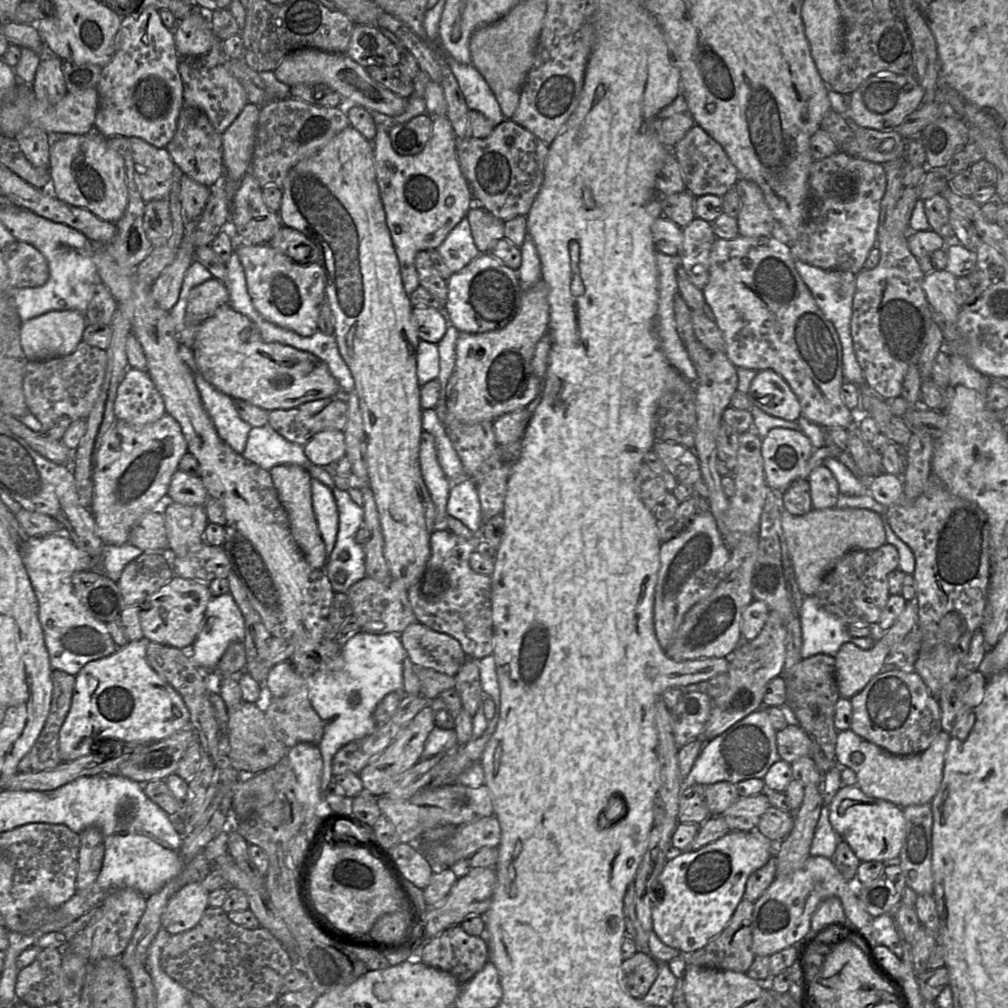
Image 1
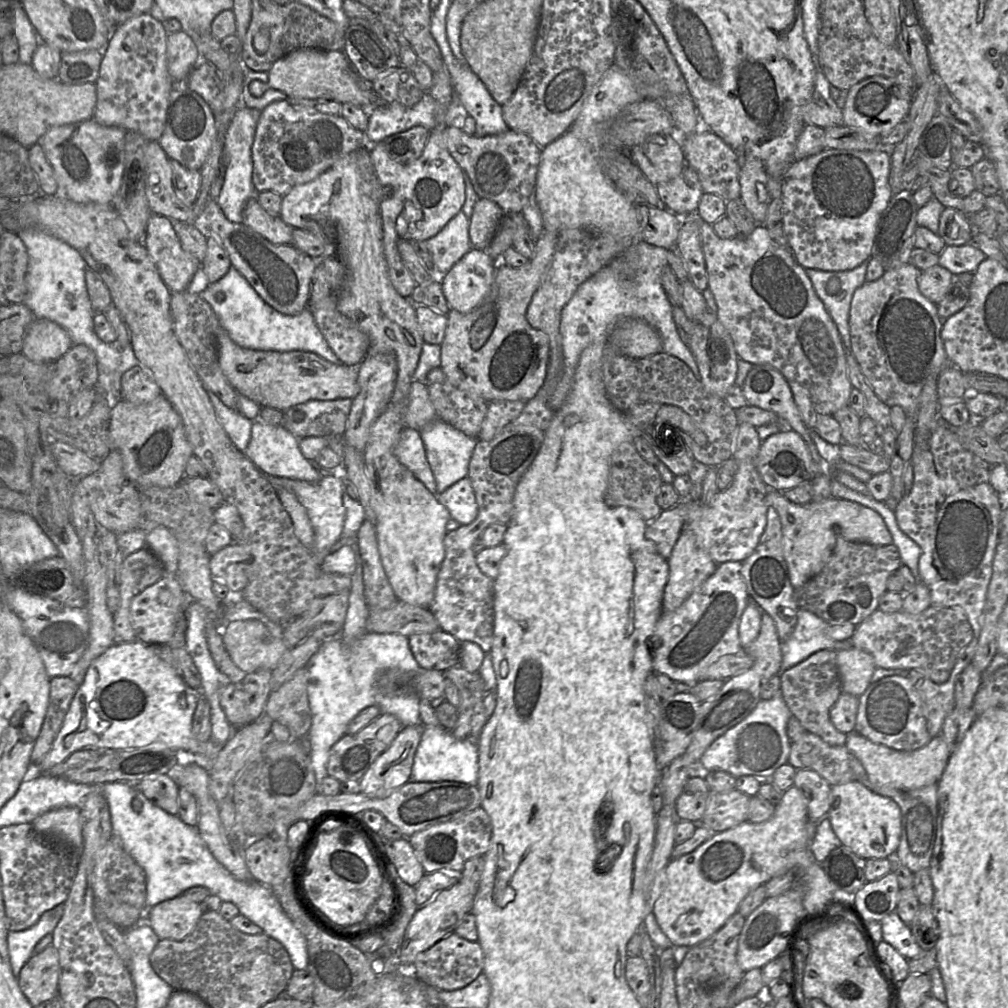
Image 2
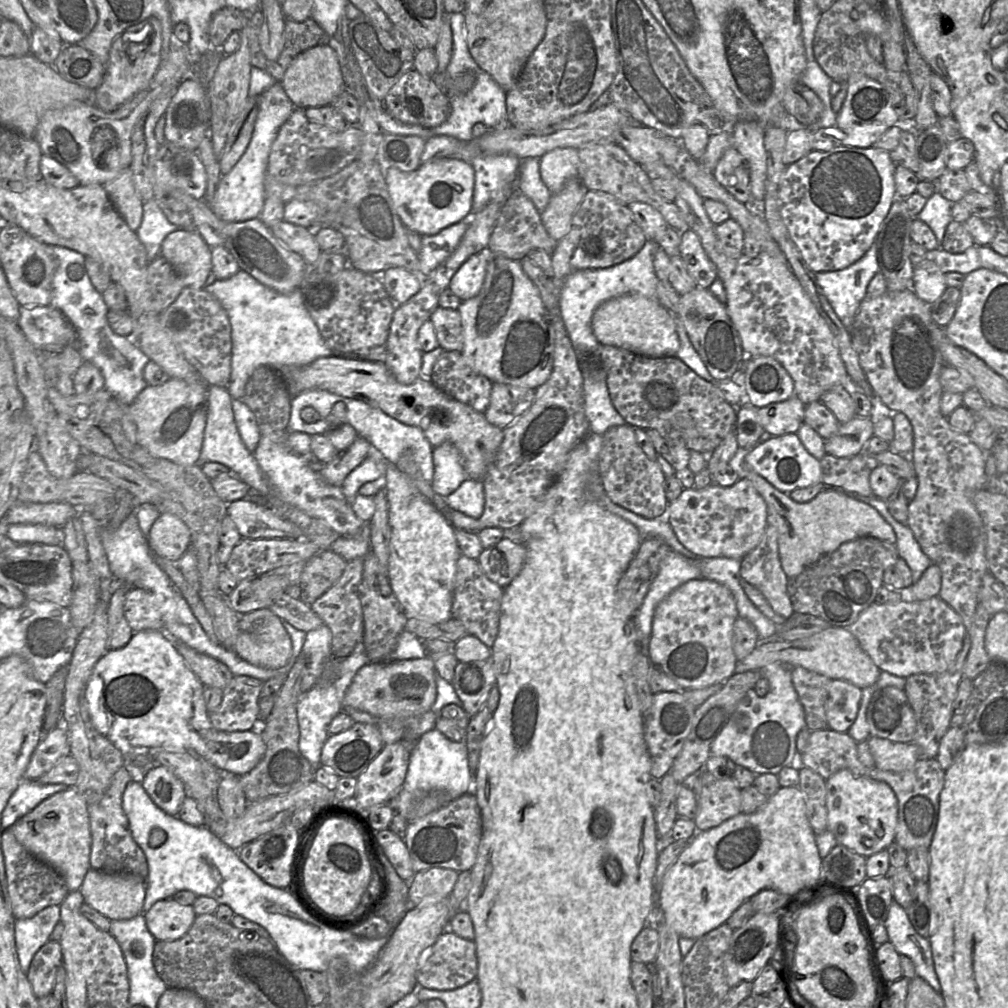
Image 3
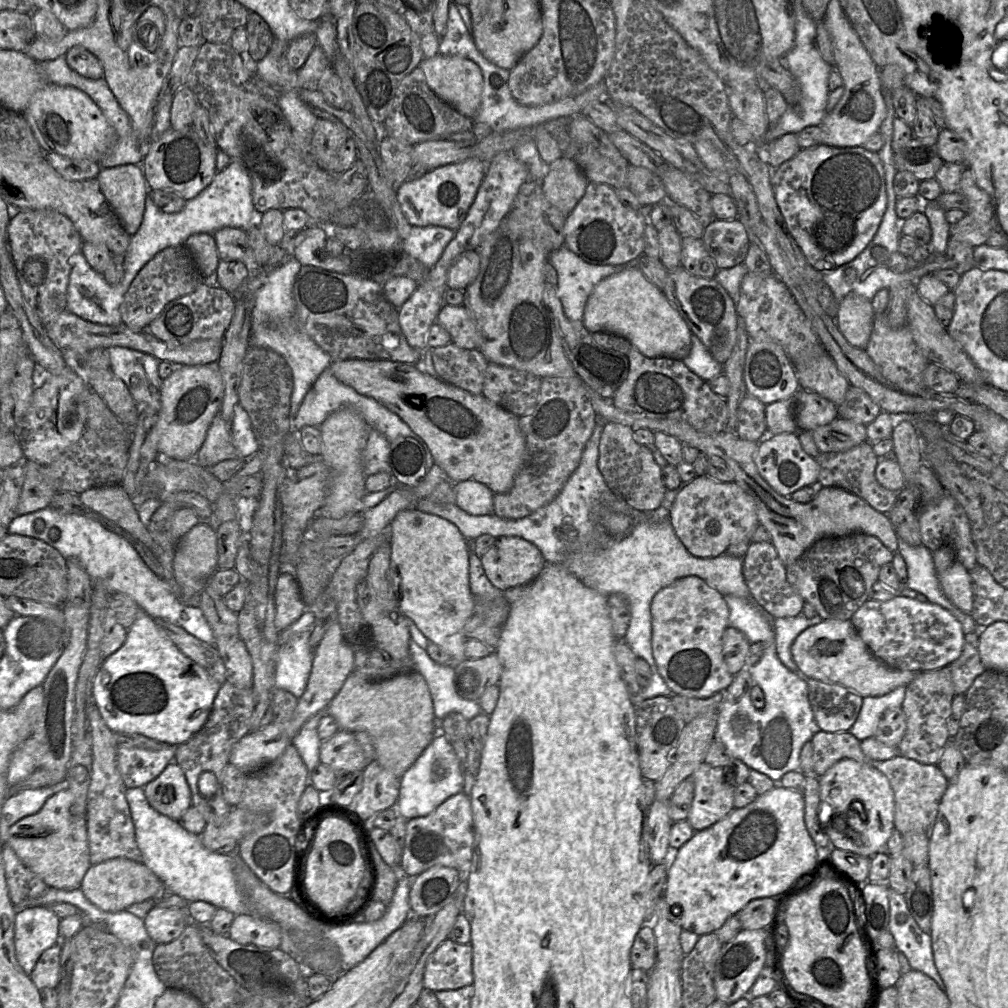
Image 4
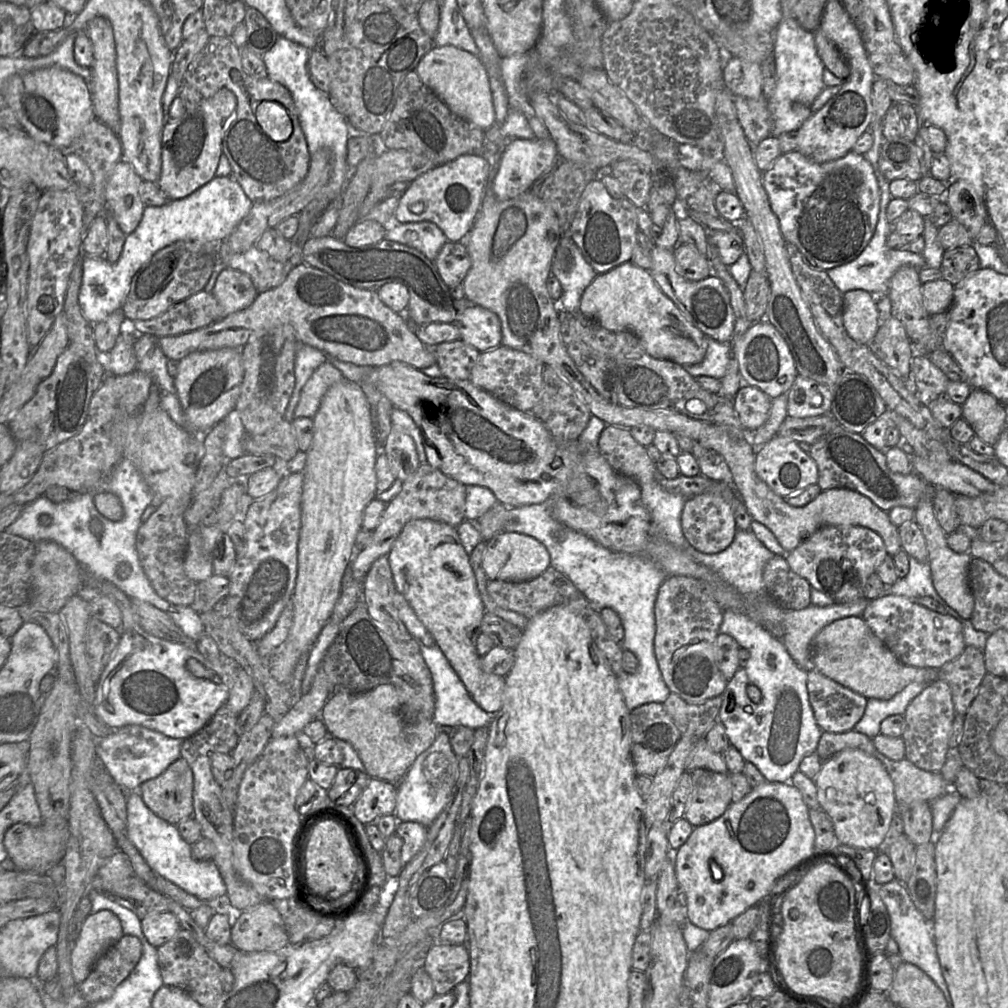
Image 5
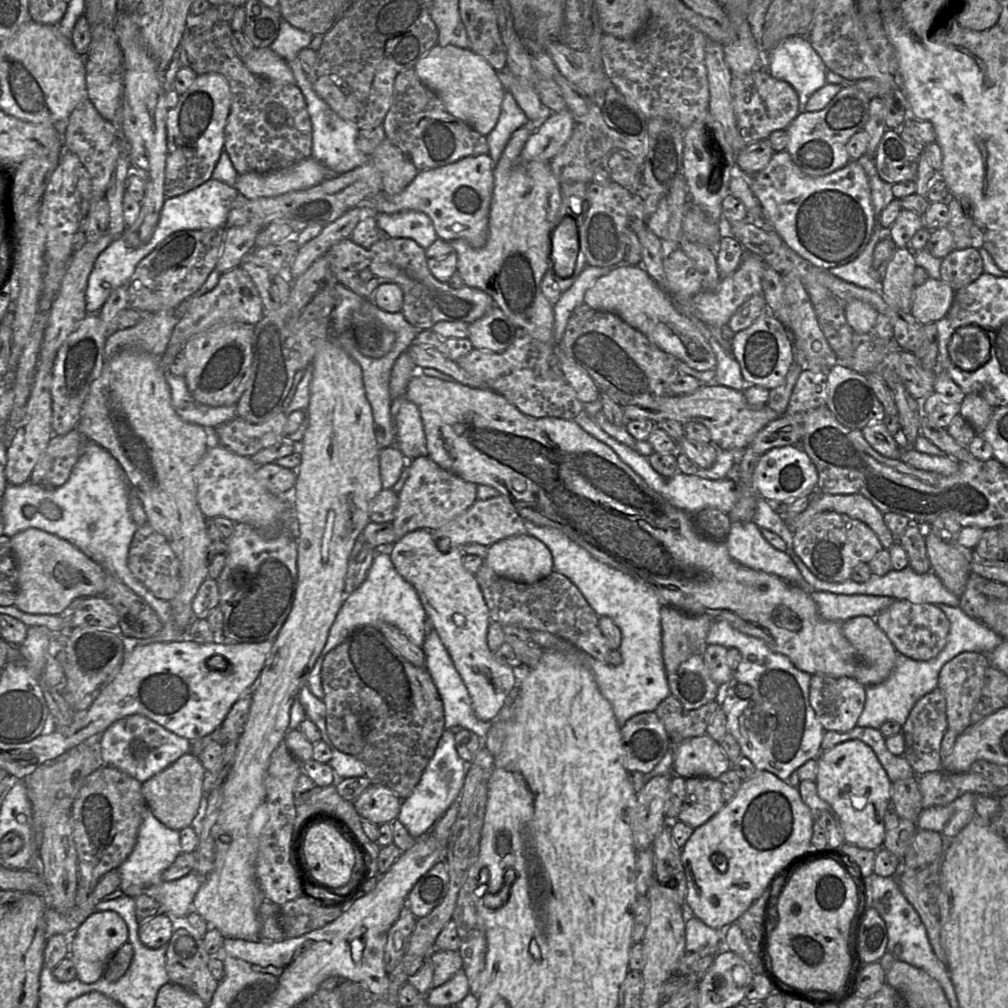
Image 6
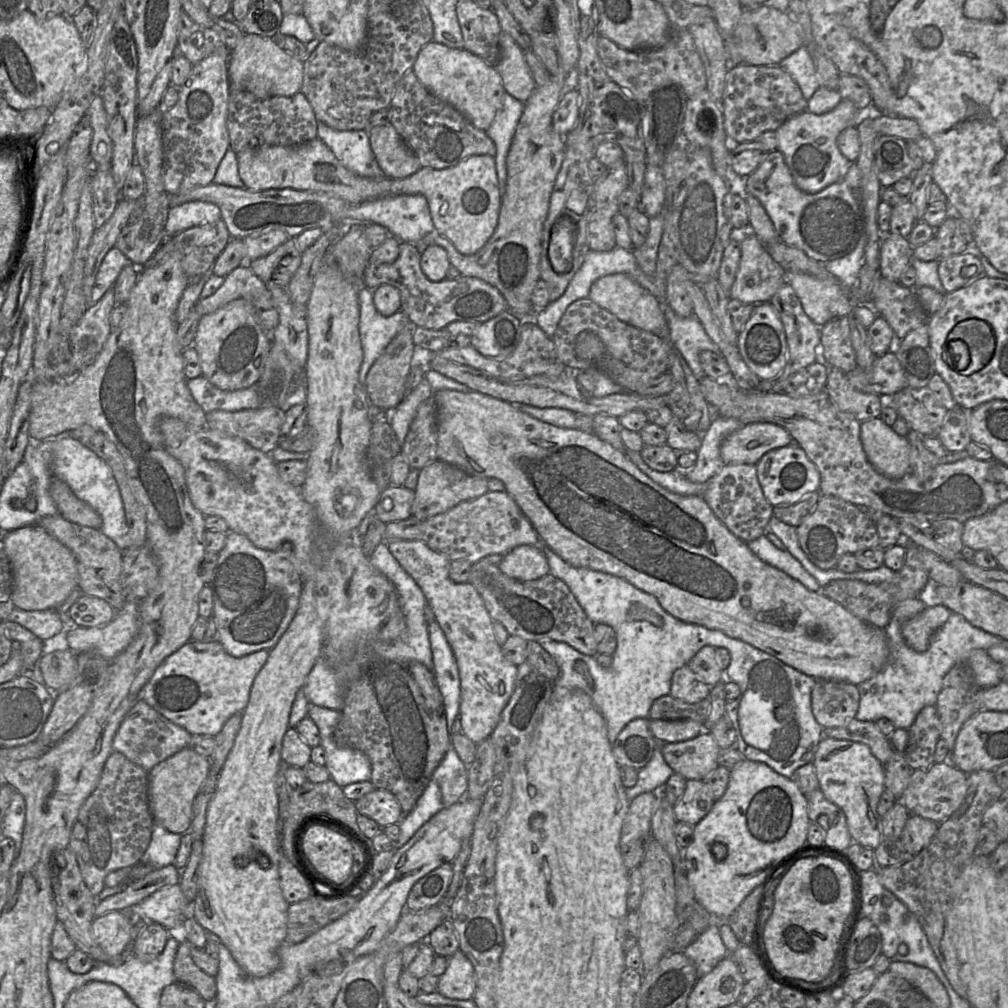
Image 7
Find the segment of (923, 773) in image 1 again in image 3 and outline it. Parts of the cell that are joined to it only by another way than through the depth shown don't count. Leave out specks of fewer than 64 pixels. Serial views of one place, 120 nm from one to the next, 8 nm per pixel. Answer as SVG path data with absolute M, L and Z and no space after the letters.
M869 736L867 743L874 766L883 771L908 770L921 758L921 750L914 743L893 742L876 736Z

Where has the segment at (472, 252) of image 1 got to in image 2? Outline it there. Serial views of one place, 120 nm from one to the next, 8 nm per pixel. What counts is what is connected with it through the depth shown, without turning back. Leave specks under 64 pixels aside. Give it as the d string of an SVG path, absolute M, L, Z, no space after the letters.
M462 210L434 237L426 240L437 276L446 274L471 248L470 220Z

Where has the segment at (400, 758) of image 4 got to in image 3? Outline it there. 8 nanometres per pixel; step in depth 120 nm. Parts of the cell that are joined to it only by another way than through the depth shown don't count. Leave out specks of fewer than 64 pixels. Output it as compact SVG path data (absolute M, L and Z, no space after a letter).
M431 656L368 663L358 670L343 699L343 709L356 709L382 718L413 718L431 710L436 699L436 670Z

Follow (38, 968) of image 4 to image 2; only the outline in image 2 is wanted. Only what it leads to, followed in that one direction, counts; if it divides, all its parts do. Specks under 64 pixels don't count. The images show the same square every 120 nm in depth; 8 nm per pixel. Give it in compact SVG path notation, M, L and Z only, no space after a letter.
M50 944L40 953L33 954L25 963L20 971L18 984L33 1007L45 1001L52 1001L58 996L59 978L60 978L60 961L58 950Z

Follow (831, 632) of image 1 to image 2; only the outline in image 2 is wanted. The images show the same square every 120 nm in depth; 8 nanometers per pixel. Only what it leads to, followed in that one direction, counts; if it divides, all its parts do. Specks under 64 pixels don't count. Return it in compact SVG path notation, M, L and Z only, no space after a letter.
M799 609L797 623L790 637L781 643L781 671L787 670L820 650L839 651L852 645L851 638L835 641L827 636L829 624L812 612Z

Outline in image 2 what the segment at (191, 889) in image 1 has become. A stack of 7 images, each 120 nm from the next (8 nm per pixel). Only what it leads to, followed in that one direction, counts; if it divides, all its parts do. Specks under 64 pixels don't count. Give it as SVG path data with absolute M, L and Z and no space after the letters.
M181 894L146 909L147 922L161 939L183 940L196 928L203 911L200 903Z

